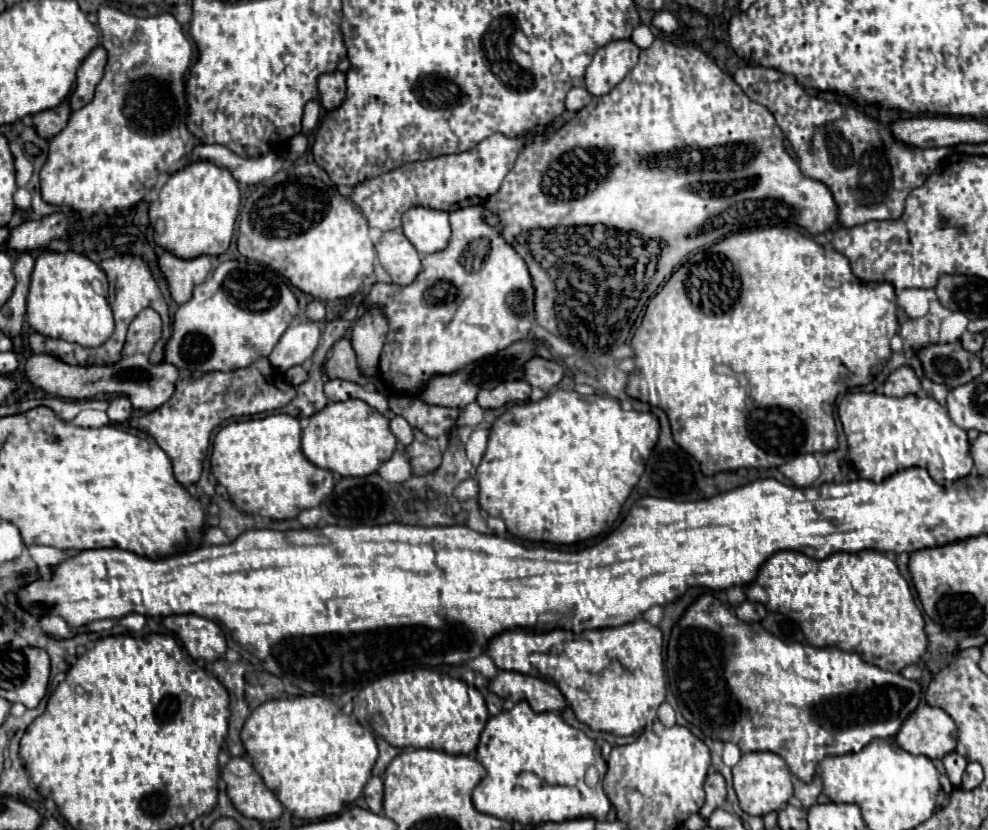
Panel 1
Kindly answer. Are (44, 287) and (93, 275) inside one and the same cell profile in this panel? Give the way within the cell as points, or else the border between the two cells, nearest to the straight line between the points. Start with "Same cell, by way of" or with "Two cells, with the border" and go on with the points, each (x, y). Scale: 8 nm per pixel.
Same cell, by way of (63, 285), (82, 274)

